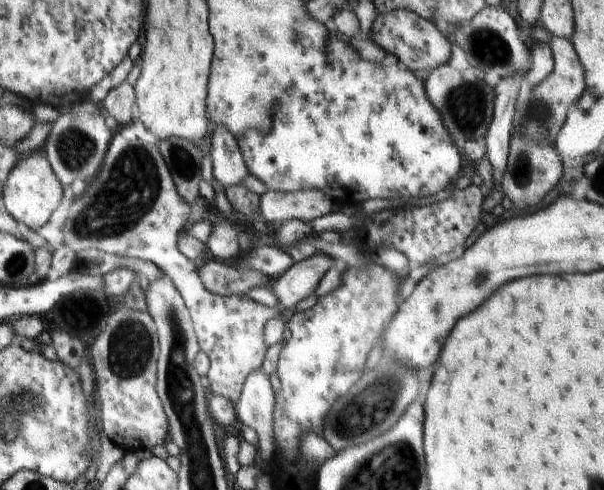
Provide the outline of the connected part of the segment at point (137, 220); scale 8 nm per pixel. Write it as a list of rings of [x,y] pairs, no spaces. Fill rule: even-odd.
[[[118,133],[114,135],[108,146],[106,157],[100,167],[100,175],[88,185],[86,193],[76,197],[70,206],[67,218],[62,225],[64,244],[75,254],[94,247],[108,254],[149,261],[164,271],[172,279],[174,287],[177,287],[178,293],[188,307],[199,349],[209,357],[210,365],[207,373],[210,382],[209,389],[224,395],[226,399],[236,404],[248,375],[252,371],[262,370],[262,362],[267,350],[264,343],[266,323],[270,319],[284,318],[284,316],[281,316],[279,308],[260,304],[246,294],[222,297],[210,293],[204,287],[198,273],[198,266],[180,253],[177,246],[182,227],[186,225],[190,212],[190,204],[178,195],[170,170],[164,163],[157,146],[142,142],[128,142]]]

